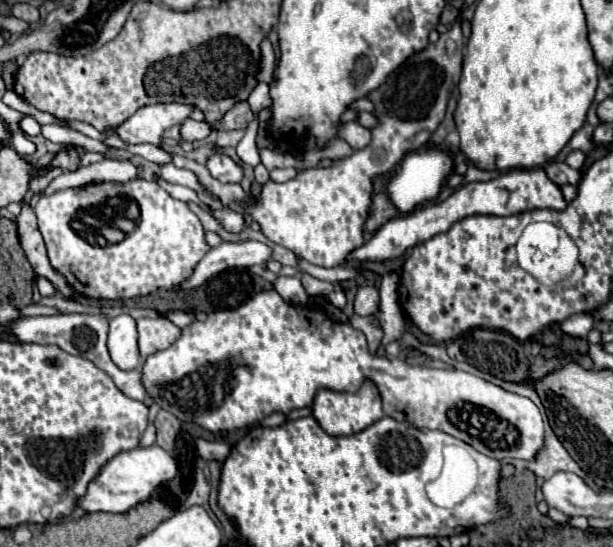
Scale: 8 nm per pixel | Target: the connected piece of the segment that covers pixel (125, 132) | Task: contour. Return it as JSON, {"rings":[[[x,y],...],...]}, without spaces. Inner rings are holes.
{"rings":[[[150,104],[124,120],[114,134],[126,144],[158,144],[164,130],[182,124],[192,112],[186,104]]]}

